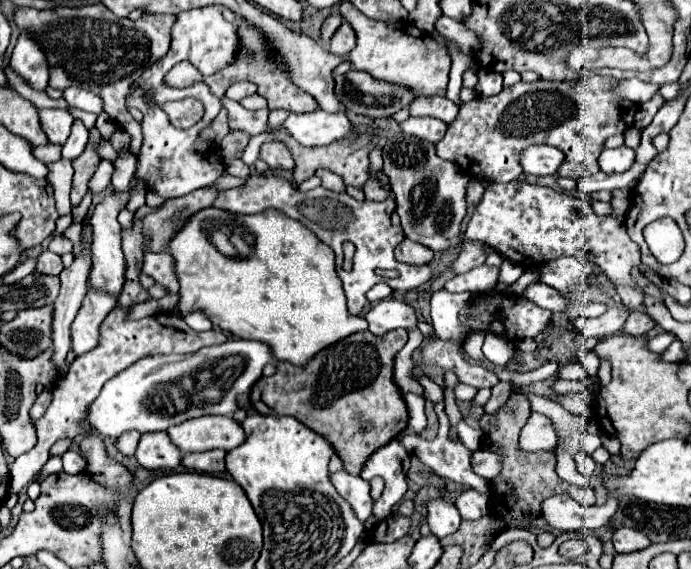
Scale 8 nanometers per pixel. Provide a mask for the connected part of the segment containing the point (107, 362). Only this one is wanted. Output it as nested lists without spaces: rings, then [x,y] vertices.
[[[121,308],[111,310],[109,316],[101,324],[99,344],[91,352],[77,356],[67,372],[67,376],[55,384],[53,400],[51,400],[47,412],[43,414],[43,418],[39,418],[35,422],[37,444],[33,450],[19,456],[9,472],[9,492],[19,494],[41,472],[43,464],[50,458],[51,446],[57,440],[73,439],[75,436],[87,432],[87,430],[83,430],[83,418],[85,418],[87,406],[91,404],[91,400],[95,400],[95,396],[99,396],[103,384],[109,378],[113,378],[127,366],[135,364],[137,360],[147,358],[147,356],[193,354],[193,352],[201,350],[203,346],[215,346],[215,344],[227,342],[227,336],[221,330],[195,332],[185,324],[183,318],[173,318],[169,314],[155,314],[155,316],[141,318],[141,320],[125,320],[125,314],[127,314],[127,310],[121,310]]]

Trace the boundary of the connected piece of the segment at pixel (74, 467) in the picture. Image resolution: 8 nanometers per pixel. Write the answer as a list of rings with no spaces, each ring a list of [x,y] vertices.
[[[67,450],[61,458],[63,458],[63,472],[65,474],[85,474],[87,472],[87,462],[75,450]]]

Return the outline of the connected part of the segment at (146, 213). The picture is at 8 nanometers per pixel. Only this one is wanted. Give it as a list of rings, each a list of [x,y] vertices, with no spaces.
[[[223,174],[223,176],[215,182],[215,186],[211,186],[211,188],[201,188],[201,190],[193,190],[193,192],[187,194],[187,196],[171,198],[171,200],[167,200],[167,202],[165,202],[163,206],[159,206],[159,208],[141,206],[141,208],[133,214],[133,224],[135,224],[135,228],[141,230],[141,238],[143,238],[143,240],[149,240],[149,250],[151,250],[151,252],[159,252],[161,248],[167,246],[171,234],[177,232],[179,226],[183,226],[183,224],[187,222],[187,216],[193,216],[195,212],[199,212],[199,208],[211,206],[211,204],[215,202],[215,198],[217,198],[219,192],[225,192],[225,190],[229,190],[229,188],[243,186],[247,180],[249,180],[249,178],[235,178],[235,176]]]

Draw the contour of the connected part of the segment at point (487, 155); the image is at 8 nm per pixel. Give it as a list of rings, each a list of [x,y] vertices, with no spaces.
[[[595,74],[575,82],[517,82],[491,98],[477,94],[471,102],[461,104],[455,124],[451,122],[443,140],[435,144],[437,156],[455,162],[471,180],[483,176],[489,182],[513,182],[523,174],[523,150],[531,144],[551,144],[565,154],[565,178],[579,180],[597,174],[601,170],[597,158],[603,142],[631,128],[637,112],[637,104],[613,92],[615,82],[611,76]]]

